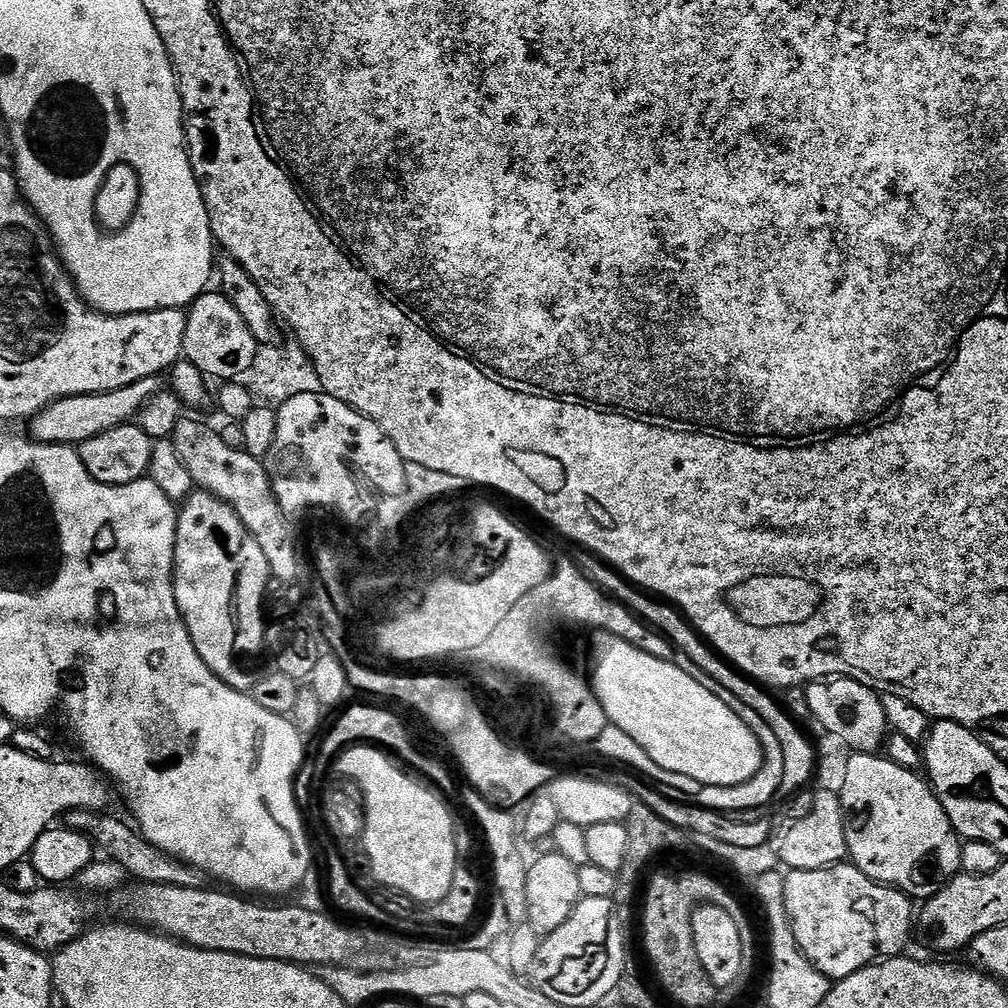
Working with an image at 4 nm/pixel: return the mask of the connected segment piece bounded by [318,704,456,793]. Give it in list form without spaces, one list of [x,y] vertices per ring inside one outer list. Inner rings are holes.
[[[360,704],[357,708],[348,708],[337,718],[336,725],[332,729],[330,728],[327,729],[327,732],[329,731],[328,736],[324,736],[318,744],[318,748],[328,748],[326,750],[326,762],[335,761],[349,746],[356,746],[361,742],[367,742],[369,745],[379,746],[381,749],[387,750],[397,761],[407,765],[413,773],[421,772],[421,774],[416,774],[423,777],[429,785],[439,789],[441,793],[452,792],[456,788],[451,774],[448,773],[447,766],[439,764],[434,757],[427,756],[422,749],[416,748],[411,734],[408,733],[407,726],[394,713],[387,712],[384,708],[371,708],[368,704]]]

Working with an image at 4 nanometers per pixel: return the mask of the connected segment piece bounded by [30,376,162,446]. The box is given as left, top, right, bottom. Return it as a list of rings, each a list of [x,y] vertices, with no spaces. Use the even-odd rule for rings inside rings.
[[[151,376],[142,378],[130,386],[122,386],[118,390],[55,400],[53,404],[47,404],[38,415],[32,417],[31,439],[39,444],[79,446],[90,438],[98,438],[98,434],[106,434],[106,430],[114,430],[123,424],[131,424],[139,417],[142,406],[149,398],[161,391],[160,382],[162,382],[160,376]]]

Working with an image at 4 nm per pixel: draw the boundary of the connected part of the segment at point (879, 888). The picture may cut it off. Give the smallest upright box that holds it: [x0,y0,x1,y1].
[784,862,914,982]

